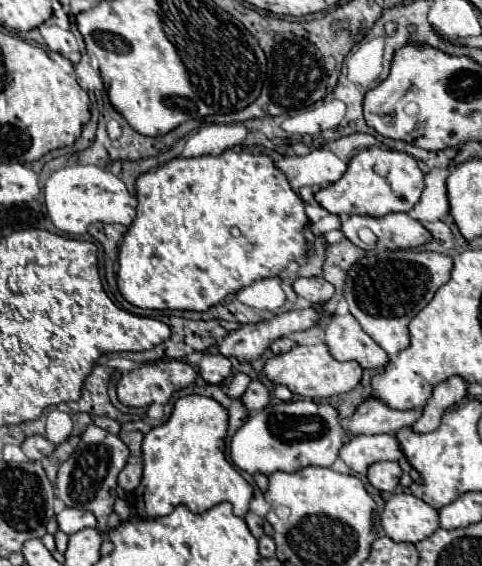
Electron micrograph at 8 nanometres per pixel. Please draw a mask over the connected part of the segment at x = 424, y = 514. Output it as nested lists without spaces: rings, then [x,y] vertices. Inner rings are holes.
[[[393,494],[381,512],[381,526],[393,542],[415,544],[439,528],[439,516],[413,494]]]

